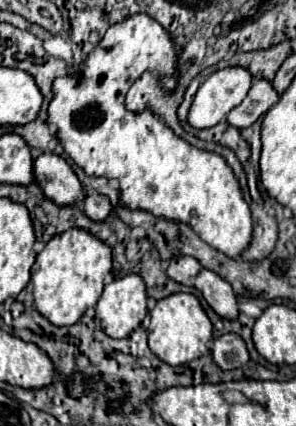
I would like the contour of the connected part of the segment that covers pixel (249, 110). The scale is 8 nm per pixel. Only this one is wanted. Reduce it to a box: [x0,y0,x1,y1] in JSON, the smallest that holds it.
[227,79,279,129]

